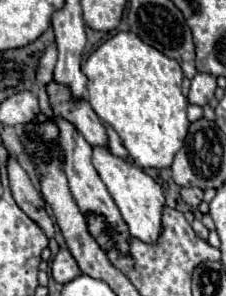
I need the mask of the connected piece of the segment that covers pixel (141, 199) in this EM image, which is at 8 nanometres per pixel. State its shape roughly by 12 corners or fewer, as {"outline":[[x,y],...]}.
{"outline":[[93,147],[93,165],[131,235],[161,235],[163,189],[137,165]]}

